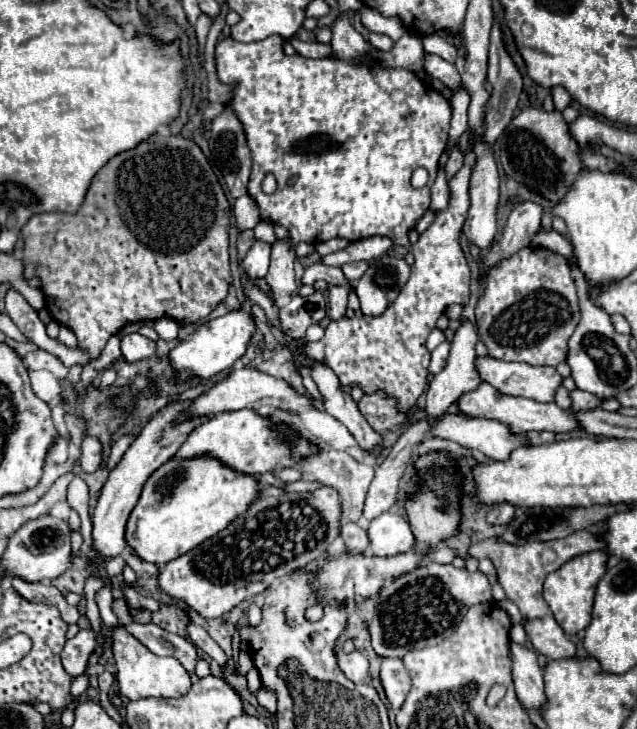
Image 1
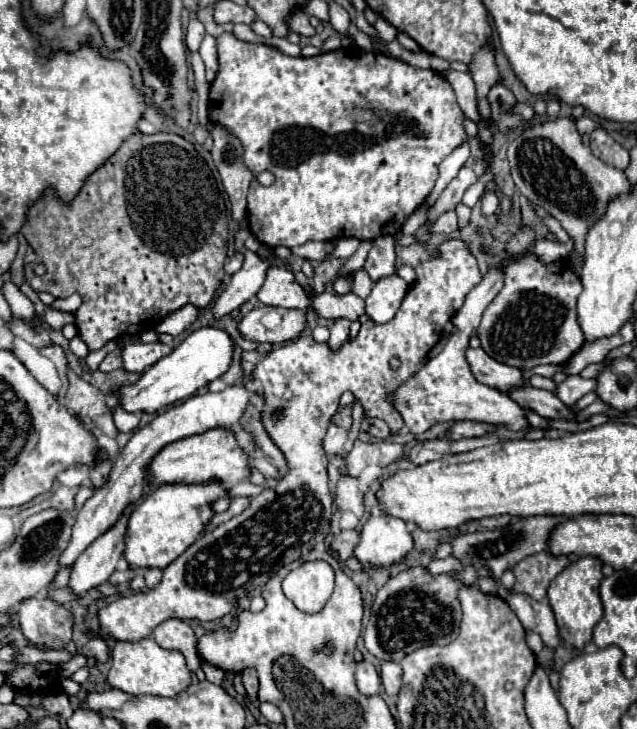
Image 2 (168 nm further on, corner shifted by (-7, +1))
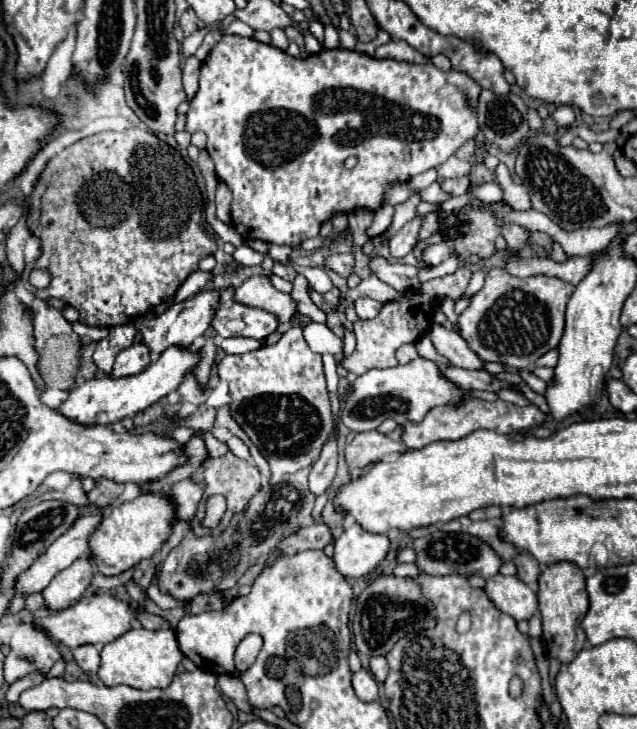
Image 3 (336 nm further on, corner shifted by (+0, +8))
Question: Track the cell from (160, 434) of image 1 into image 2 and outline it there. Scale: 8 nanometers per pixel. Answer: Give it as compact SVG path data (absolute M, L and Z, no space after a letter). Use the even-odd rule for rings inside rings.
M133 507L125 511L125 515L109 529L103 533L99 539L93 541L89 549L85 549L79 559L73 563L71 569L71 579L69 579L69 589L75 595L85 595L89 589L105 583L111 573L115 571L119 559L123 557L123 539L125 539L125 525L127 525L127 515L131 513Z

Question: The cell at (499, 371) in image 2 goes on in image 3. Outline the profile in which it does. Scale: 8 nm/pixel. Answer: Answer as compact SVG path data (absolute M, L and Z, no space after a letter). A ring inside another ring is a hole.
M432 326L430 330L430 340L436 346L438 354L450 360L452 366L464 368L464 370L482 370L484 362L480 356L466 344L466 340L454 332L454 330L444 330L442 326Z

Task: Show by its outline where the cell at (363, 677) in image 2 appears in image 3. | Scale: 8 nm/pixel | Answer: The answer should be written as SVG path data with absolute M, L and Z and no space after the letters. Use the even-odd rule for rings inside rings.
M364 668L352 674L352 688L354 688L356 696L364 702L370 702L370 700L378 698L378 684L376 684L374 676Z

